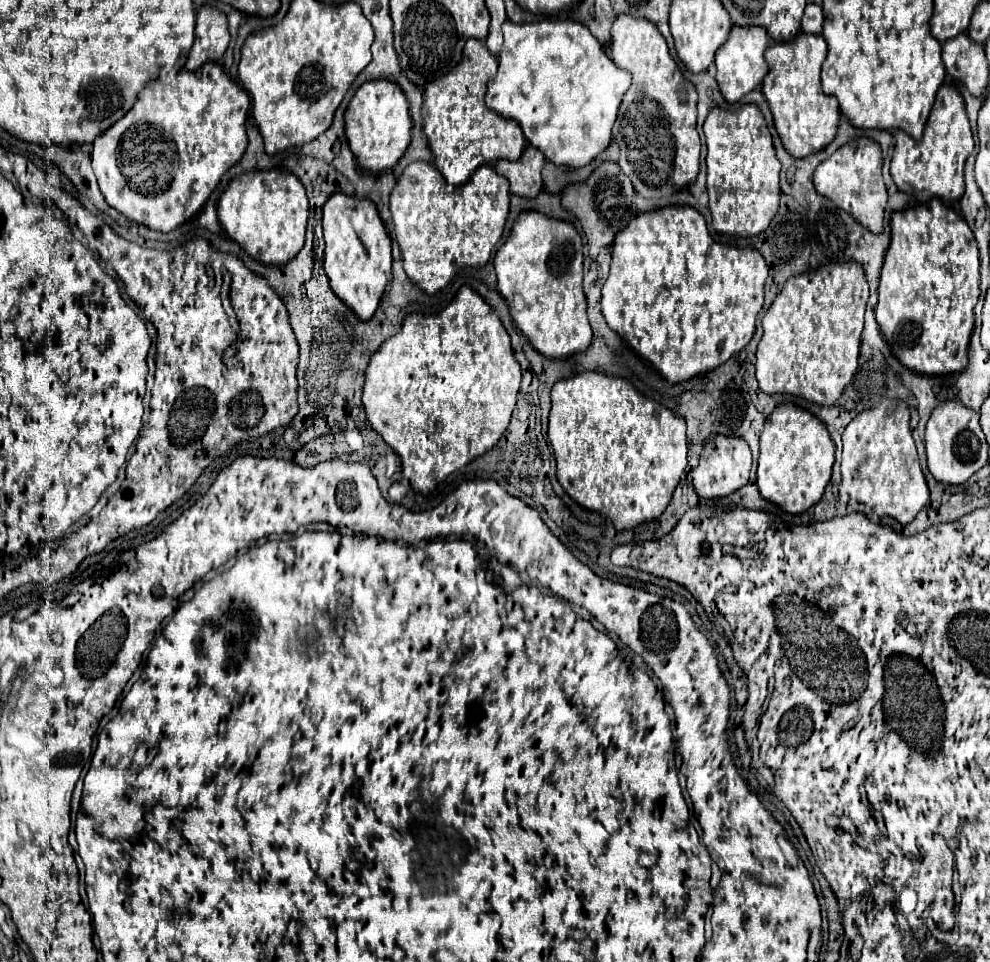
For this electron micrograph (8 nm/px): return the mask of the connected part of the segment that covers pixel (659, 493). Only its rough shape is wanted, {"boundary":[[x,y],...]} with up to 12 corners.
{"boundary":[[601,372],[559,380],[557,480],[617,530],[659,518],[685,418]]}

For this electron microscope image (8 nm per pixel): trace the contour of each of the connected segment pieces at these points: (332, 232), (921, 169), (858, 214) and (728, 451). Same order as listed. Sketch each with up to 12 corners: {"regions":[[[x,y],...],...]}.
{"regions":[[[323,206],[331,290],[369,320],[391,280],[377,206]],[[937,92],[925,136],[895,132],[891,176],[919,200],[963,196],[965,100]],[[853,138],[821,162],[815,190],[883,230],[881,146]],[[713,434],[693,470],[703,498],[727,496],[749,482],[743,438]]]}

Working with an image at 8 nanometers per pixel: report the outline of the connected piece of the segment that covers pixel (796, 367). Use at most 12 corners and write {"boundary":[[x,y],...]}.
{"boundary":[[857,262],[791,276],[763,316],[759,388],[833,406],[857,370]]}

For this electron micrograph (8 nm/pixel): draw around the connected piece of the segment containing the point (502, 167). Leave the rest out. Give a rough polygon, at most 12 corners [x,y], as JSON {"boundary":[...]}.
{"boundary":[[527,146],[515,162],[499,160],[497,174],[509,180],[511,194],[535,198],[543,152]]}

